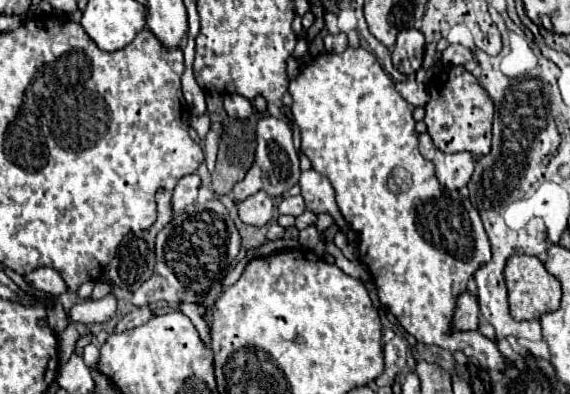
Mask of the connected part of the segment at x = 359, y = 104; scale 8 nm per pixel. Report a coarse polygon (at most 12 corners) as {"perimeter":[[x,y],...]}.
{"perimeter":[[376,57],[302,67],[292,113],[360,235],[380,303],[420,343],[490,261],[478,211],[418,151]]}

